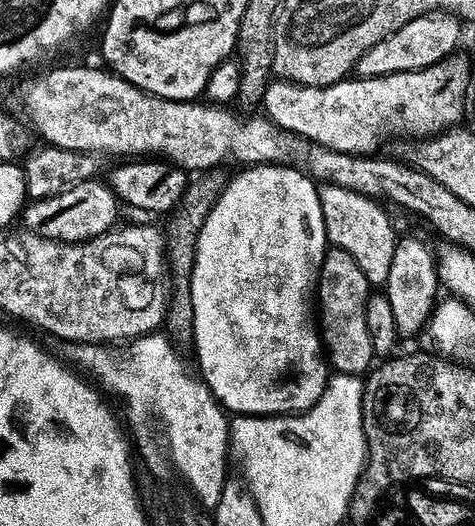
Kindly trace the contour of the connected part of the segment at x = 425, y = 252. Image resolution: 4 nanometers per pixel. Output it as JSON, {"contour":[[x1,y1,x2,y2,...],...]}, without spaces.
{"contour":[[404,236,396,247,393,265,385,286,385,296,392,304,400,338,407,339,414,333,422,334,426,330,437,304,435,295,440,291,439,266,433,249,430,249,419,237]]}

